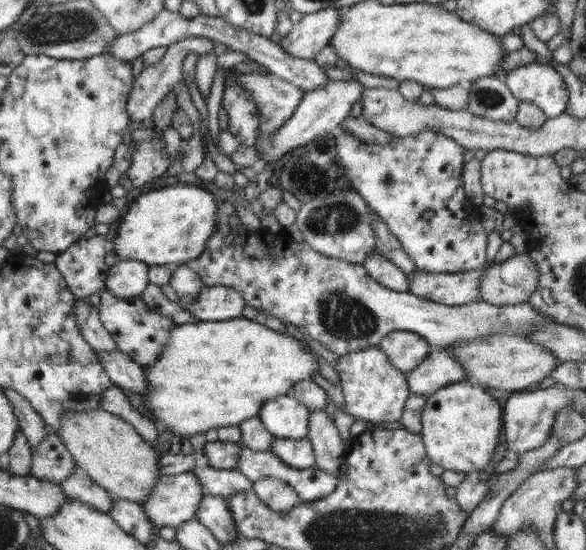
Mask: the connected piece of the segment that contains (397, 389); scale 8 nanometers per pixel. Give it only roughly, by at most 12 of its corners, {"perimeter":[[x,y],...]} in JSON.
{"perimeter":[[384,350],[339,357],[346,412],[399,421],[407,373]]}

